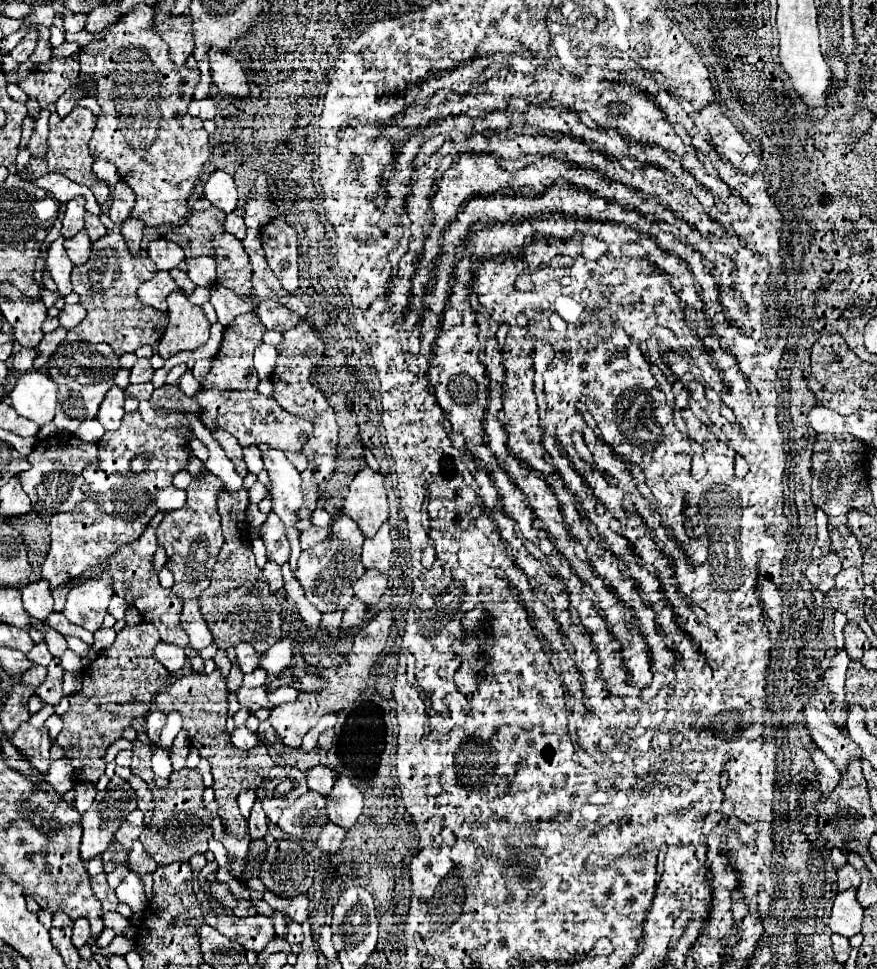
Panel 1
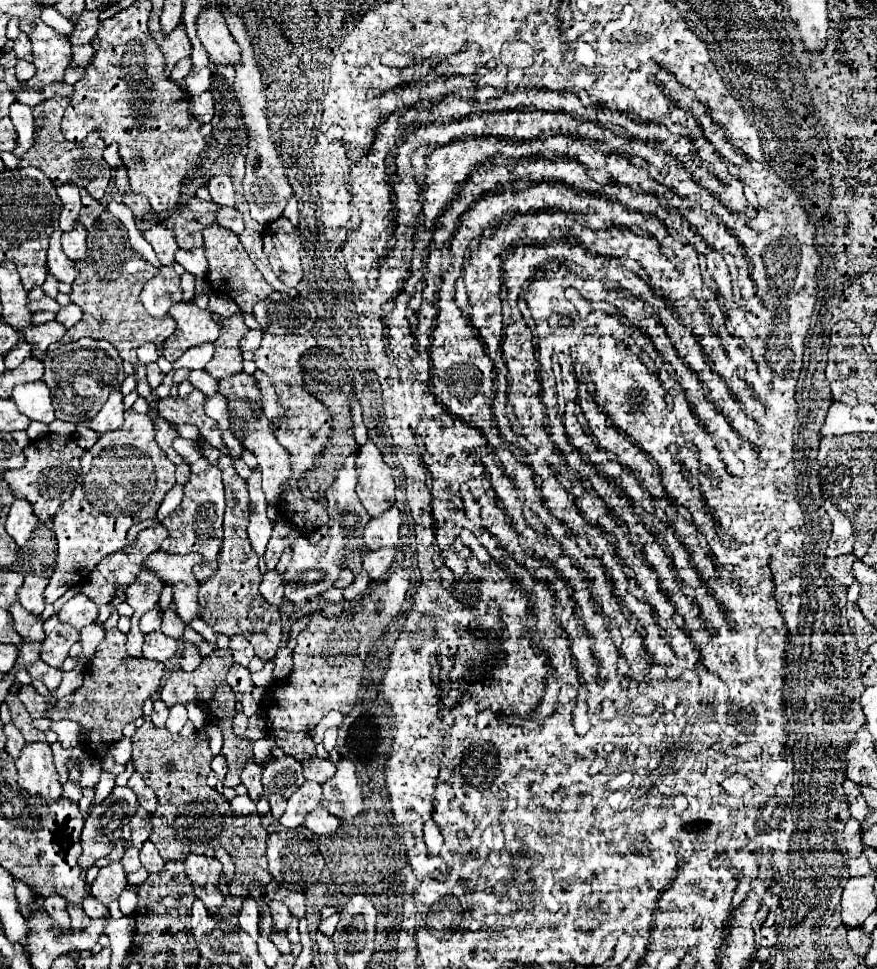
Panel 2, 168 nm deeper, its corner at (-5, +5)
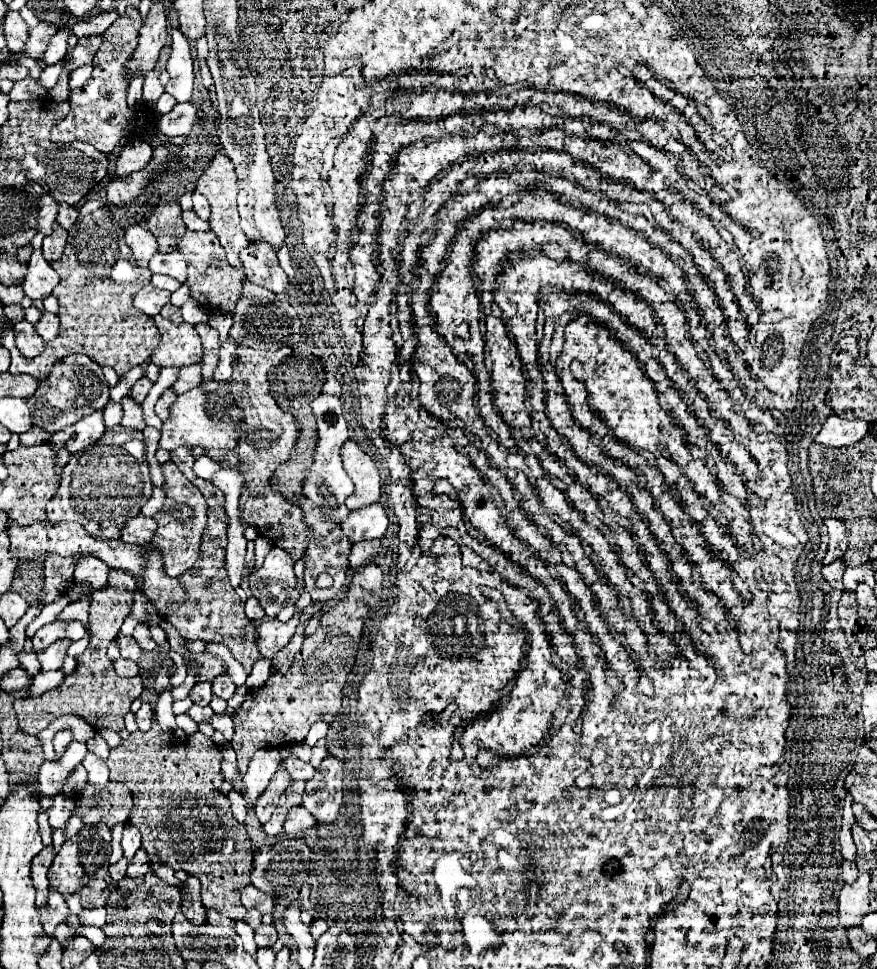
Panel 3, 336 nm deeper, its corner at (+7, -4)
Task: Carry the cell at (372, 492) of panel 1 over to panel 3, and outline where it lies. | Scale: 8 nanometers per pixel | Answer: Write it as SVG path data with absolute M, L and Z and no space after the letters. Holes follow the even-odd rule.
M347 440L341 448L343 468L355 484L355 492L345 500L349 510L361 510L379 502L381 498L381 478L373 460L353 442Z

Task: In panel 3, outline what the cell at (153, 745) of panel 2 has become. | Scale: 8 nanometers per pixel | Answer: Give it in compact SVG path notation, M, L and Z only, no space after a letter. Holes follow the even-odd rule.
M155 724L149 732L137 730L129 734L127 740L121 740L121 744L111 750L107 766L111 770L111 780L127 784L135 798L129 822L141 830L141 848L145 848L149 858L157 858L173 870L187 870L195 876L215 876L209 880L209 900L203 900L203 904L228 918L243 920L247 908L241 904L239 894L251 884L249 870L253 862L253 848L245 826L233 818L229 800L211 784L211 778L221 768L221 758L221 748L201 732L177 738L175 734L161 734Z

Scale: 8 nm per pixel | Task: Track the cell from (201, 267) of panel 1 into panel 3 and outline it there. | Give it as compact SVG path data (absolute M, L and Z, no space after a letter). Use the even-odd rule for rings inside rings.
M179 250L169 252L169 254L153 256L153 260L149 262L149 270L157 272L157 274L171 276L171 278L175 278L179 282L187 280L187 260Z

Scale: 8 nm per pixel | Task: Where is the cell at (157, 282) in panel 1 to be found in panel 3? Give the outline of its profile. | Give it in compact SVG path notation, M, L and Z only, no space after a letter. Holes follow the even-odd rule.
M147 284L147 286L143 286L143 288L135 294L133 306L135 306L139 312L147 314L147 316L155 316L155 314L159 314L159 310L169 302L169 298L171 298L171 292L159 290L159 288L155 288L153 284Z

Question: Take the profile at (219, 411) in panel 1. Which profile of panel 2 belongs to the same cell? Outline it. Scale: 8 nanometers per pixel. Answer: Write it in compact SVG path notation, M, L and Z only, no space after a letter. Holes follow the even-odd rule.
M237 373L237 375L231 375L229 379L221 379L219 381L219 391L223 397L227 399L245 399L245 401L251 401L251 403L259 403L261 405L261 393L259 389L255 387L255 379L247 373Z

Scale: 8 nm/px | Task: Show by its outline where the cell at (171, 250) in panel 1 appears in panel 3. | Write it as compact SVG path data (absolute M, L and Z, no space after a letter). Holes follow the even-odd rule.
M133 224L127 228L125 232L125 240L129 244L129 248L133 250L133 256L135 256L135 262L139 266L147 266L149 260L159 252L159 246L157 246L157 238L143 226L143 224Z

